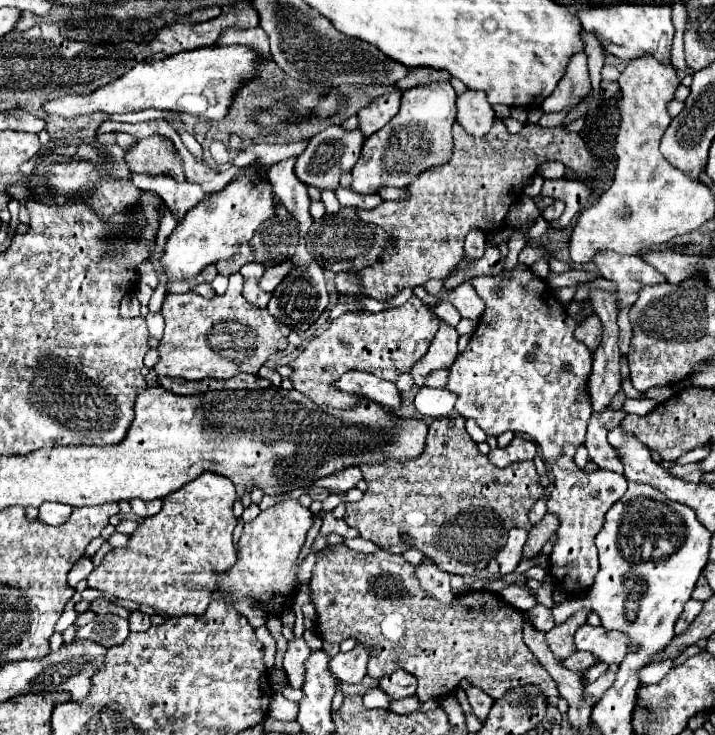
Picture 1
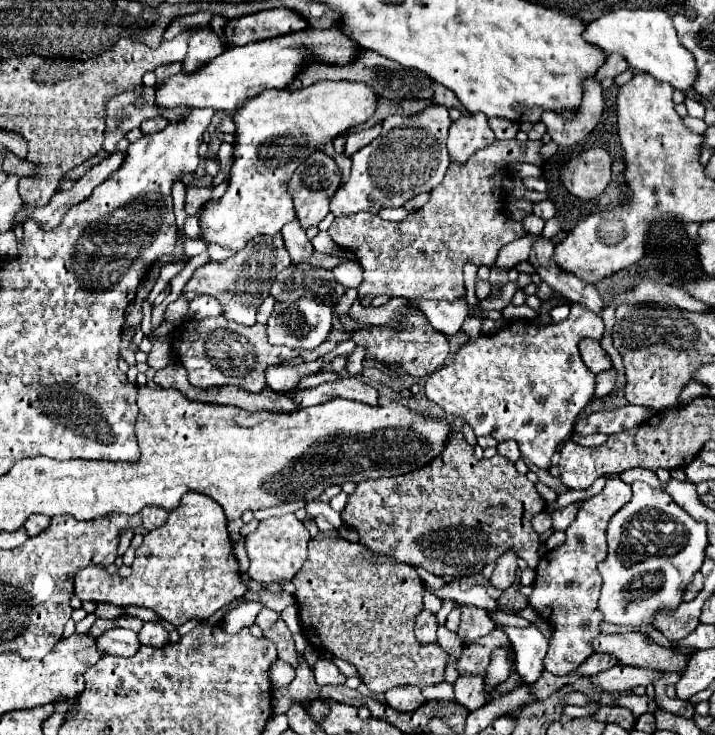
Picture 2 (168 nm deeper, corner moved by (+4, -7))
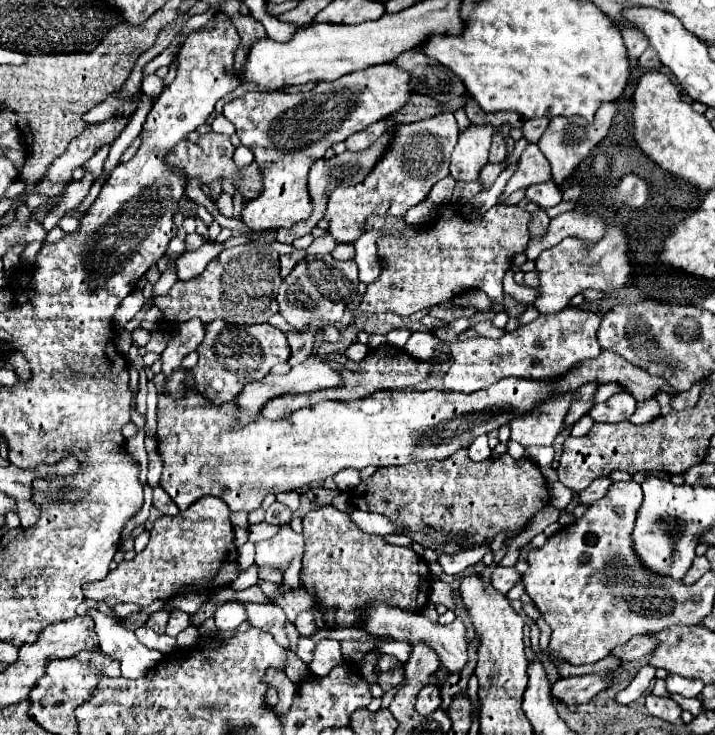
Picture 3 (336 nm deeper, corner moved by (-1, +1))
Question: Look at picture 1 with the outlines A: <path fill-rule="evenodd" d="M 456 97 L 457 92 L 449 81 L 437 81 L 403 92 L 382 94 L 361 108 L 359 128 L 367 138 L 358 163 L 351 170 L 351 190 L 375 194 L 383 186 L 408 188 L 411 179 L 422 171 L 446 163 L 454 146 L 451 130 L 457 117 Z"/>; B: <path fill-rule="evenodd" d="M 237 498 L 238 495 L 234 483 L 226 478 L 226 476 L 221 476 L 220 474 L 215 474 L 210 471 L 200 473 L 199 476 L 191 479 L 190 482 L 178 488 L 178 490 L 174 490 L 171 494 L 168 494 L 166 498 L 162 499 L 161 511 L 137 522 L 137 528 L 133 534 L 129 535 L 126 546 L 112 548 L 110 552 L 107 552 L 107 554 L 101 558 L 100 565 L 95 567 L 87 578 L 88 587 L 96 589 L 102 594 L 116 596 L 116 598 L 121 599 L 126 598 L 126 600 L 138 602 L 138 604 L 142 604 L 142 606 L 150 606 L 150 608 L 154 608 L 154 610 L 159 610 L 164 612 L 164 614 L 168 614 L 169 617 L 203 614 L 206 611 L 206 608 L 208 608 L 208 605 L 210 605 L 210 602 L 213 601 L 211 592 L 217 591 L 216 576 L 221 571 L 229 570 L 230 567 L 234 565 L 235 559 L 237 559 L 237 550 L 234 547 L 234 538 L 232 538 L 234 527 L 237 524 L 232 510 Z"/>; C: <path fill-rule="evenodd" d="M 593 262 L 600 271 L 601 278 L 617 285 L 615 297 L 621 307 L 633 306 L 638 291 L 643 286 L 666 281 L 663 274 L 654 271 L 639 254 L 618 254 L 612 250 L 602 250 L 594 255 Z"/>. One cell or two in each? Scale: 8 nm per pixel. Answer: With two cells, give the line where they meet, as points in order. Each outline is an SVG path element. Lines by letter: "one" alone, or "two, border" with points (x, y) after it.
A: two, border (402, 92), (398, 111), (382, 127), (367, 137)
B: one
C: one

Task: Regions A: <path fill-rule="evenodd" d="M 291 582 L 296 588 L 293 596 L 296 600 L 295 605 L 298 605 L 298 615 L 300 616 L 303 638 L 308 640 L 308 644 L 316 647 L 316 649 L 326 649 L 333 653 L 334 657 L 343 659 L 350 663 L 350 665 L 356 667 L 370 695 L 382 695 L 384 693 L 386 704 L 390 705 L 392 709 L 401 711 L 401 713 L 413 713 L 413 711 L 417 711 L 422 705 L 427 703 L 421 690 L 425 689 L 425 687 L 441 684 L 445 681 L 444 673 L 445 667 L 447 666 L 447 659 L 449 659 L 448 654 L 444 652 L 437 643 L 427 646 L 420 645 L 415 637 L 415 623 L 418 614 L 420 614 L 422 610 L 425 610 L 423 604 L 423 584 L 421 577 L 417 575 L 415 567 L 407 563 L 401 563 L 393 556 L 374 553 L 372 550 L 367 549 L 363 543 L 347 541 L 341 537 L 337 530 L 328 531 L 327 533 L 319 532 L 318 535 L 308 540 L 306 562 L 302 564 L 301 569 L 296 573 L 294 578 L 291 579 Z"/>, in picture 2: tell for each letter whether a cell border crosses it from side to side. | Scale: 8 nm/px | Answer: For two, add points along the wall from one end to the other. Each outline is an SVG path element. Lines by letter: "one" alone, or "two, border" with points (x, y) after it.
A: two, border (420, 690), (415, 685), (398, 685), (390, 688), (385, 694)

